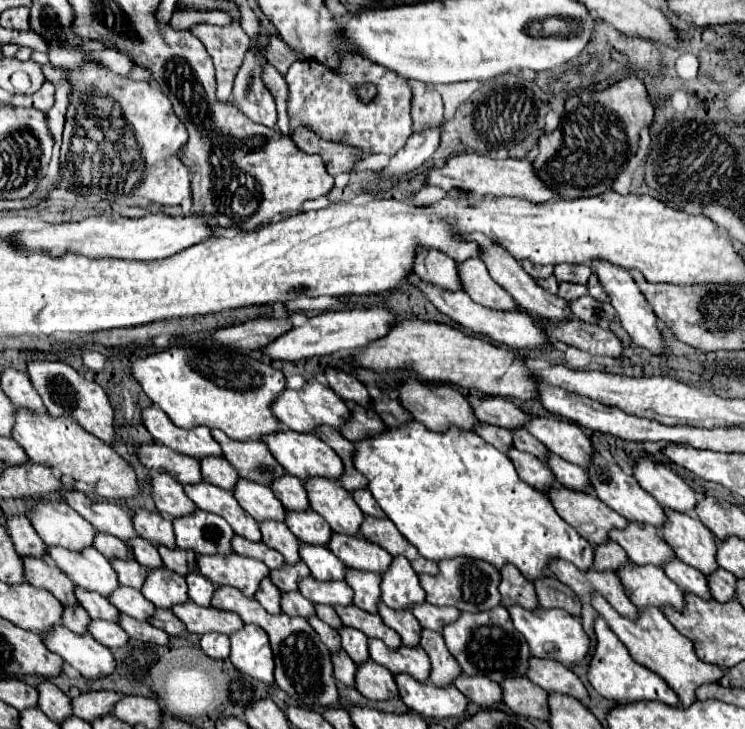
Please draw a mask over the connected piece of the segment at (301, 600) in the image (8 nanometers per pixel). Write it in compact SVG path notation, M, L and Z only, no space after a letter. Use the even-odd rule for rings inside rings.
M298 591L282 593L282 611L290 617L314 617L316 609L314 603L310 603L306 597L302 597Z

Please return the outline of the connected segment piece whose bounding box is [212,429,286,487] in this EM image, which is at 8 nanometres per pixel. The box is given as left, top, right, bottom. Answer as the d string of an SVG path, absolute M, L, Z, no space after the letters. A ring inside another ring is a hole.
M214 429L212 437L220 443L224 459L238 471L240 477L272 487L272 483L286 475L286 469L278 465L264 441L232 441L222 431Z

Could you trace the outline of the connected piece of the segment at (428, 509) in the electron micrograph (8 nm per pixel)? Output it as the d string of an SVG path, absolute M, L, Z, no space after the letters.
M412 421L398 429L388 429L378 437L364 439L354 447L354 465L370 481L370 493L386 517L424 559L438 563L454 557L470 557L486 561L496 569L510 563L530 581L542 577L546 567L556 559L572 561L580 571L594 567L594 545L580 537L578 531L556 513L544 493L526 485L518 477L516 467L504 453L490 447L490 443L482 441L476 433L460 431L456 427L448 433L436 433L422 423Z

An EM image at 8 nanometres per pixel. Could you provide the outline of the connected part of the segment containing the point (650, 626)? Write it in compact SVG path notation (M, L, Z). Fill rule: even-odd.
M592 597L592 607L600 615L604 615L604 621L616 633L616 637L626 645L626 649L630 651L630 655L636 663L644 665L646 669L652 669L656 675L660 675L664 681L668 681L670 689L680 697L682 707L690 707L696 701L696 689L700 685L718 683L720 677L724 675L718 665L710 665L710 663L704 663L702 659L698 659L694 645L674 629L674 625L668 621L668 617L660 609L646 609L646 613L642 613L642 609L640 609L638 621L630 621L630 619L618 615L610 607L610 603L604 601L604 597Z

